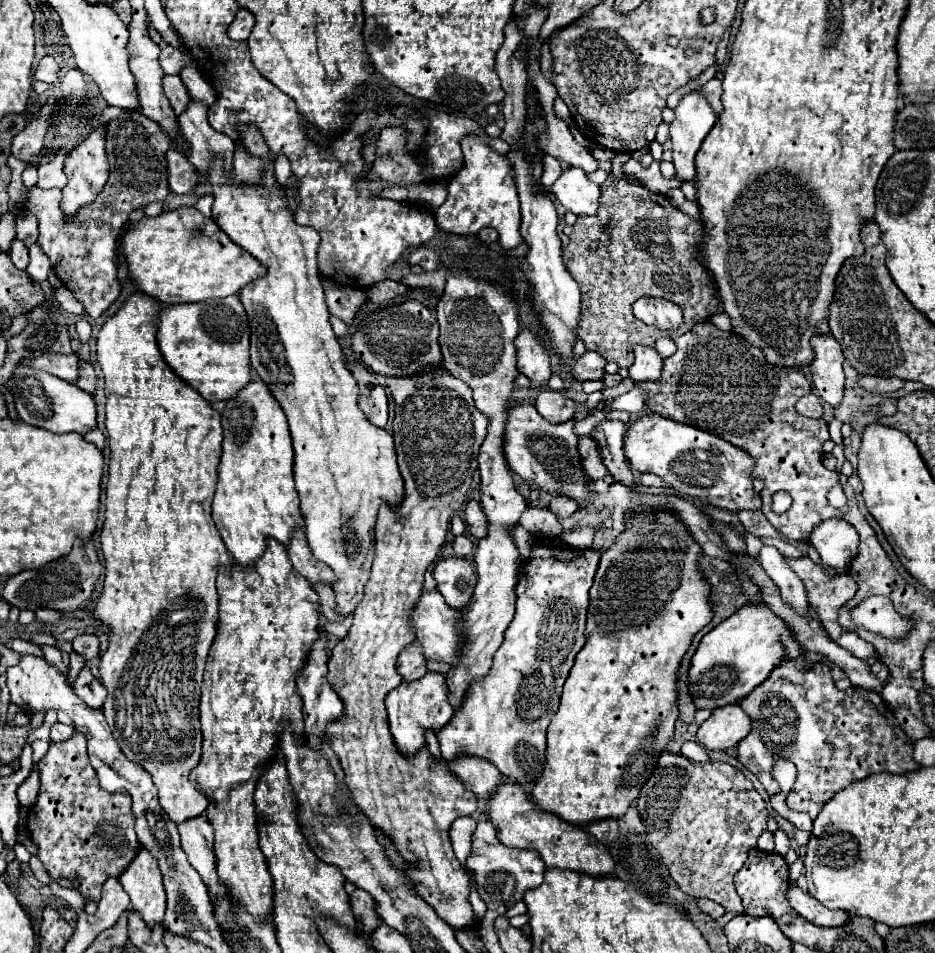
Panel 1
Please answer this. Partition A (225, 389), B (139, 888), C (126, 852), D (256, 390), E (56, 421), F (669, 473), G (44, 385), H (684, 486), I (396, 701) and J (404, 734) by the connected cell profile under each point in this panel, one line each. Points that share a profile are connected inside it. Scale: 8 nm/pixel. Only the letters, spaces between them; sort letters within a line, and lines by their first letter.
A
B
C
D
E G
F H
I J

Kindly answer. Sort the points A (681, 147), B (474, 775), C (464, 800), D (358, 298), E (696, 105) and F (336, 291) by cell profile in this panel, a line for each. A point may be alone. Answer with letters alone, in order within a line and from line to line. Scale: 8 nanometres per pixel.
A E
B
C
D F

